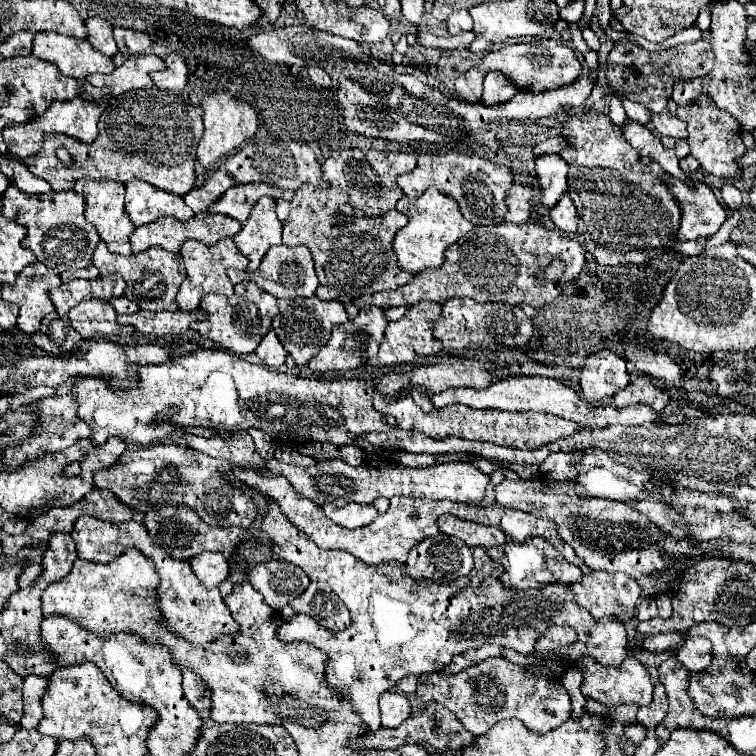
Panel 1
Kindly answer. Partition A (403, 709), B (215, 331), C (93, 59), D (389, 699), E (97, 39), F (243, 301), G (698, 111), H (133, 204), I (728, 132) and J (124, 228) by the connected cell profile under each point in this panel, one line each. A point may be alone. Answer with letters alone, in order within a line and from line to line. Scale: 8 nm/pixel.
A D
B F
C
E
G I
H
J

